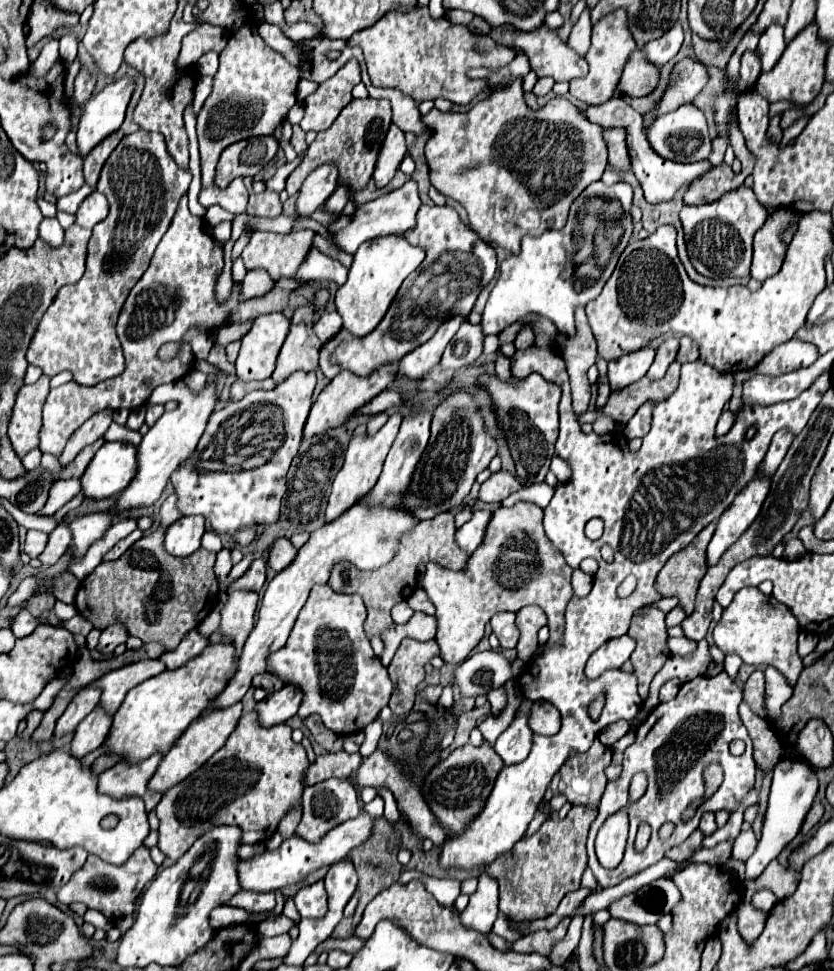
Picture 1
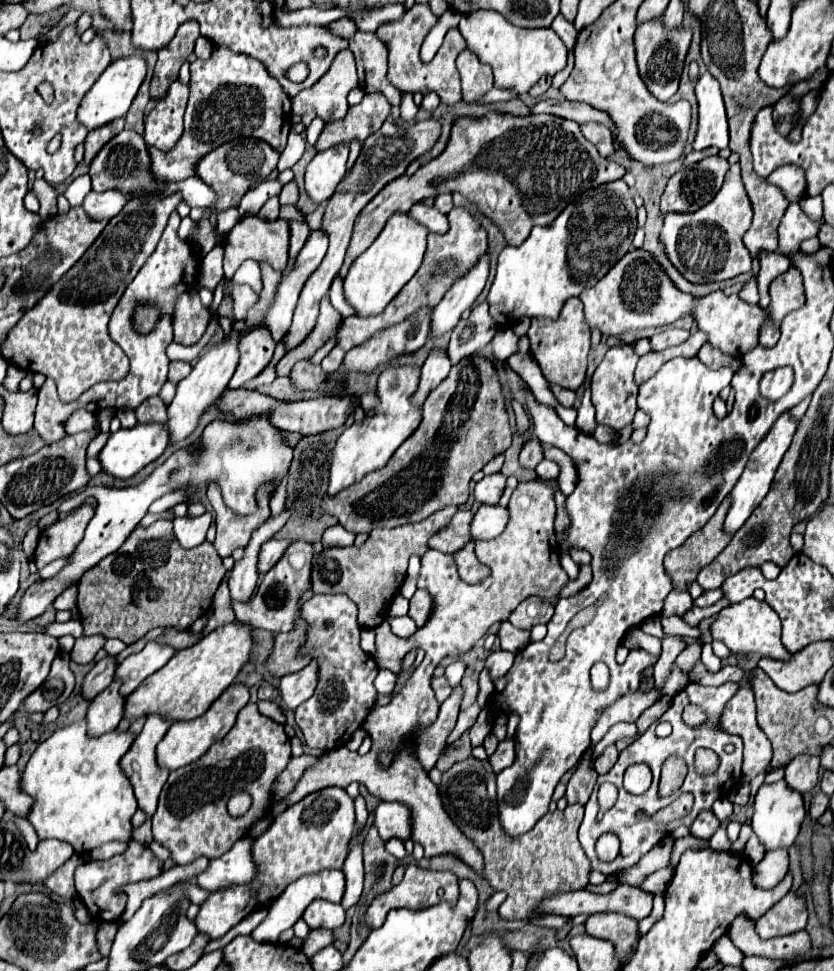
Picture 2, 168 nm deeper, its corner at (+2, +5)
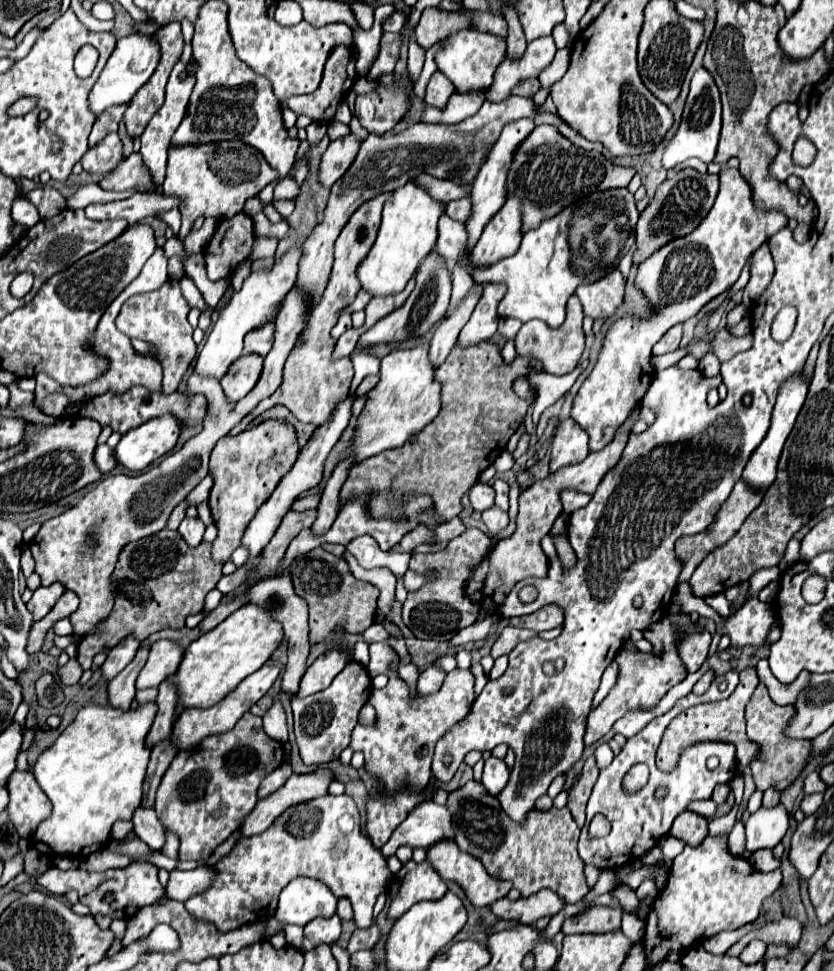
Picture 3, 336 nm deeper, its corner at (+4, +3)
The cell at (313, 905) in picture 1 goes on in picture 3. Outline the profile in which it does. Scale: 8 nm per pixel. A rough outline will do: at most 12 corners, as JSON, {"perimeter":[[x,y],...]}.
{"perimeter":[[340,917],[314,919],[304,927],[304,951],[334,943]]}

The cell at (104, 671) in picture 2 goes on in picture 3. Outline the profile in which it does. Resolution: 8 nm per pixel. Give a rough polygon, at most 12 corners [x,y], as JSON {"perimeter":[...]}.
{"perimeter":[[132,635],[108,649],[100,667],[106,681],[134,659],[140,641]]}

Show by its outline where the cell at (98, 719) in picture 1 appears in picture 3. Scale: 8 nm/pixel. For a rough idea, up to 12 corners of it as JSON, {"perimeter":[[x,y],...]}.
{"perimeter":[[142,645],[116,679],[108,683],[108,705],[130,709],[134,681],[150,645]]}

